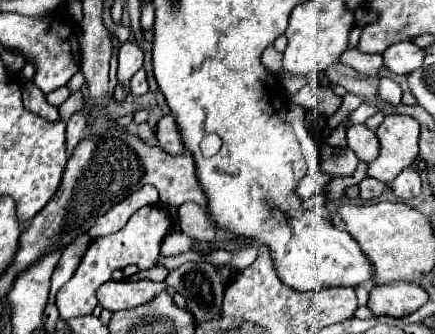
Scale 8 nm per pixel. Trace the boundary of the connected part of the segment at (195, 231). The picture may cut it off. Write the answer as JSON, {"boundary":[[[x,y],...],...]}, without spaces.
{"boundary":[[[183,203],[179,207],[179,223],[181,231],[197,241],[213,241],[215,239],[215,225],[211,223],[205,209],[195,203]]]}

